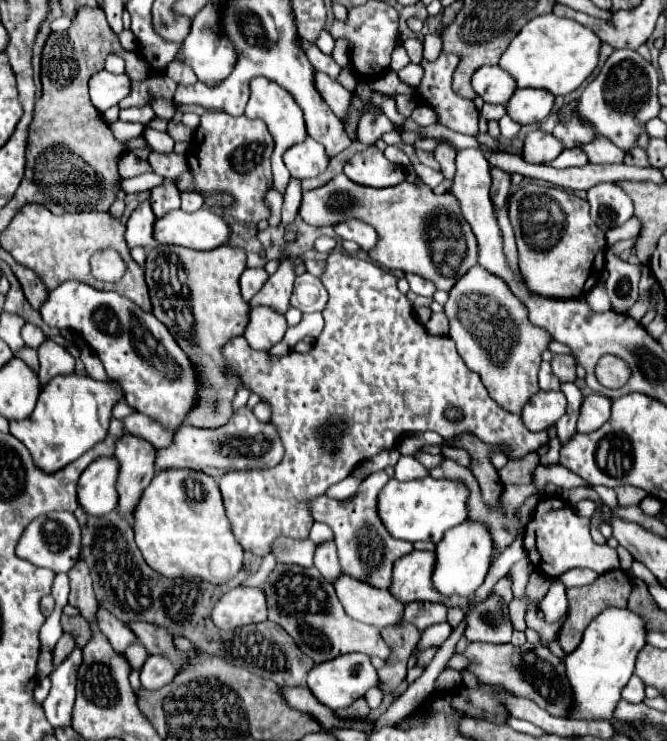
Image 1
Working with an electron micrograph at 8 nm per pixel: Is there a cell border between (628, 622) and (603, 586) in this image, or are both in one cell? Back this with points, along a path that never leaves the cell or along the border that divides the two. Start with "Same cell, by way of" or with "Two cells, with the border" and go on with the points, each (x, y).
Two cells, with the border (566, 655), (573, 652), (579, 646), (587, 626), (594, 619), (597, 619), (601, 612), (613, 608), (625, 609), (627, 607)

